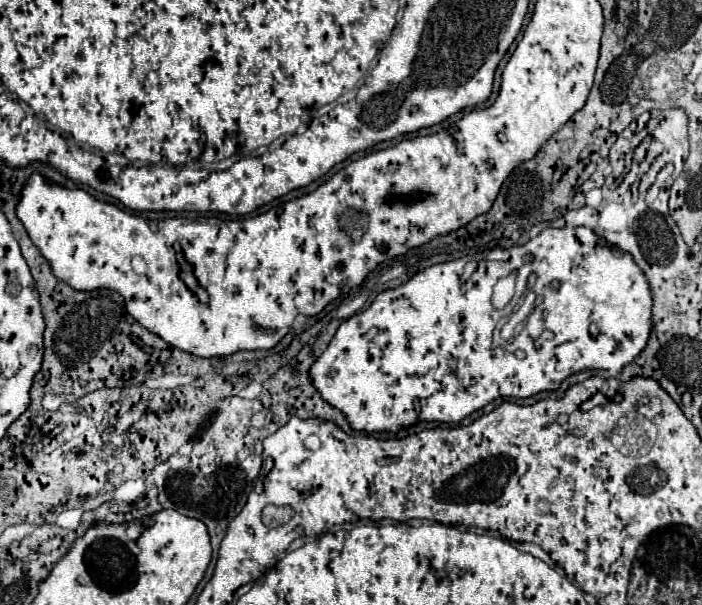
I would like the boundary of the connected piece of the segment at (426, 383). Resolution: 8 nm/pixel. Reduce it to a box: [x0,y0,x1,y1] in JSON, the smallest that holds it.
[311,228,653,432]

